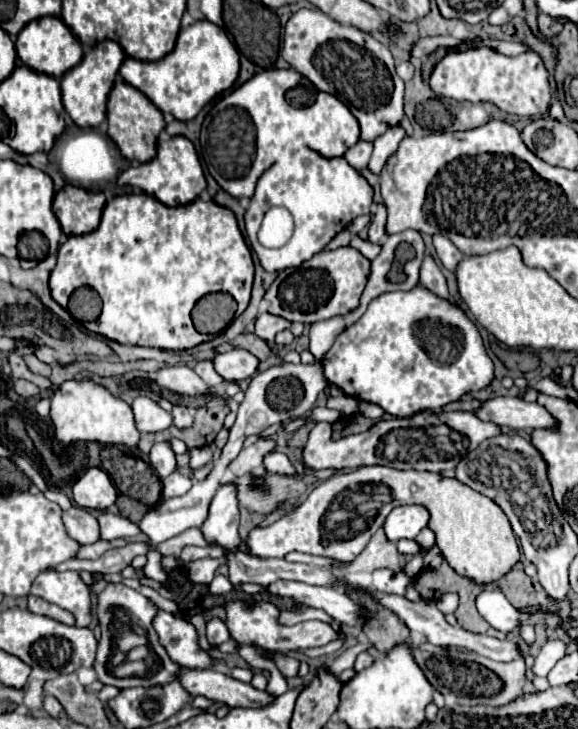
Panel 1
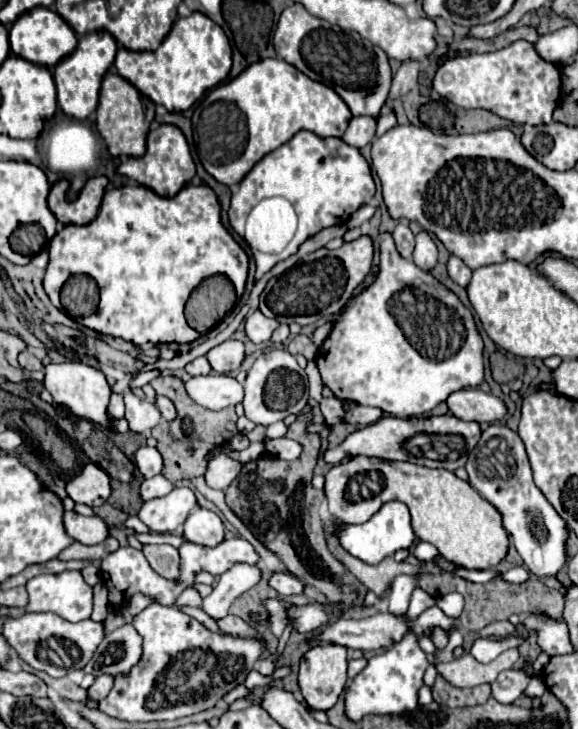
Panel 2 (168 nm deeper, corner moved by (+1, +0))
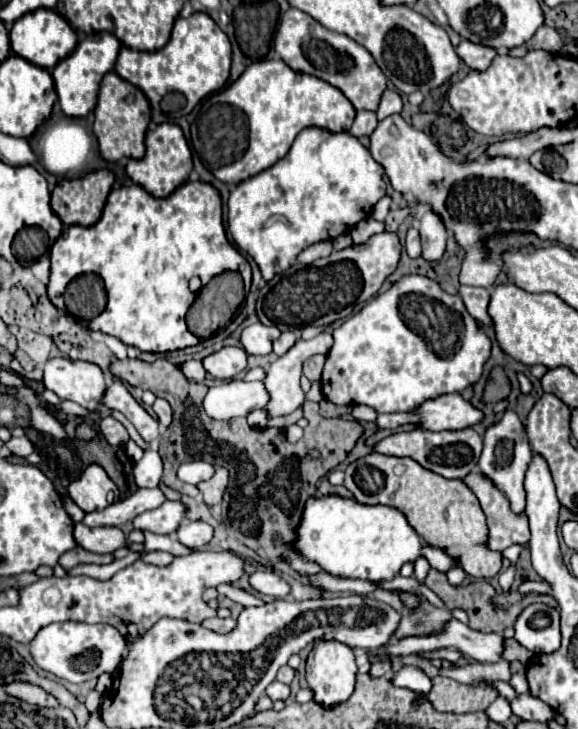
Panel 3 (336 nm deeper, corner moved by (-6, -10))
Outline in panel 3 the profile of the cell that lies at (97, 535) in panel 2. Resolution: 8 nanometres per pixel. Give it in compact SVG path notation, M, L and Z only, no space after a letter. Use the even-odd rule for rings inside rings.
M83 523L75 525L75 541L91 553L113 553L127 547L127 539L117 527L87 527Z

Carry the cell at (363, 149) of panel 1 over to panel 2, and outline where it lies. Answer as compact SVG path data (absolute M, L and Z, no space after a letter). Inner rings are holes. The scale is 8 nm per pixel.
M352 117L342 141L348 143L350 147L362 149L372 143L374 133L376 133L376 121L372 121L372 117Z

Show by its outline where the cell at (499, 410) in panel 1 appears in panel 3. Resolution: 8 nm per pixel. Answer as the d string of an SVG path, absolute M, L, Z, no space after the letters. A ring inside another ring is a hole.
M445 393L435 399L423 401L413 411L403 413L381 413L377 417L379 429L397 429L399 425L419 425L427 431L445 431L445 429L463 429L479 423L483 413L475 409L457 393Z

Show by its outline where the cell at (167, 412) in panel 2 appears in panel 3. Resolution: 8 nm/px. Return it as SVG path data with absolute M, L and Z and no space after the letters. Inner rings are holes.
M155 399L153 411L155 411L155 415L157 415L157 419L159 419L159 423L163 427L171 425L171 407L169 407L169 403L165 399Z

